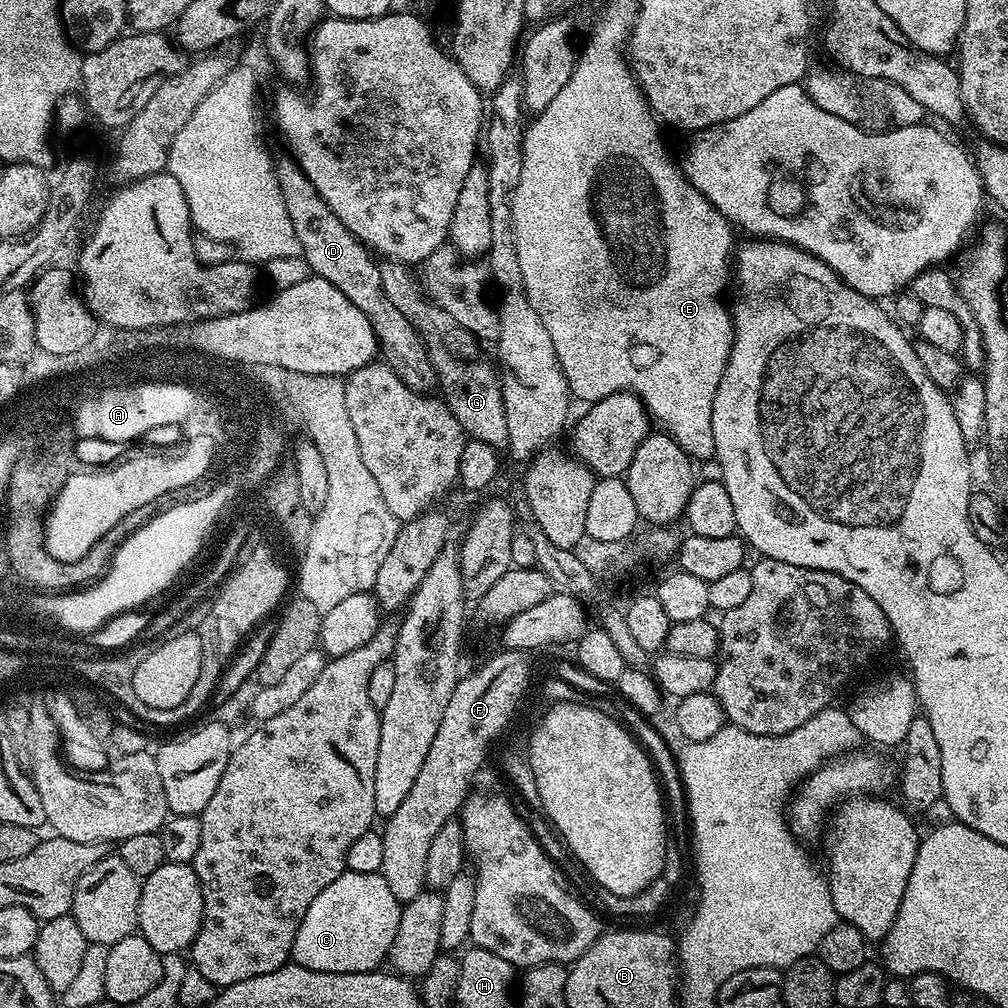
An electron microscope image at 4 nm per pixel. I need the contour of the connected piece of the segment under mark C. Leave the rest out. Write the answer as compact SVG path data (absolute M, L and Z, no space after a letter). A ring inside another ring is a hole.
M346 870L338 878L334 878L334 882L330 882L330 886L326 886L326 890L322 890L322 894L318 894L318 898L314 898L314 902L310 902L310 906L304 911L304 917L298 926L298 934L292 943L291 959L297 964L306 966L306 970L314 970L315 972L375 972L388 959L388 951L394 942L394 936L398 934L401 907L402 901L394 898L394 893L390 891L390 886L386 886L386 878L383 874L380 872L375 872L374 874L358 874L357 872Z

